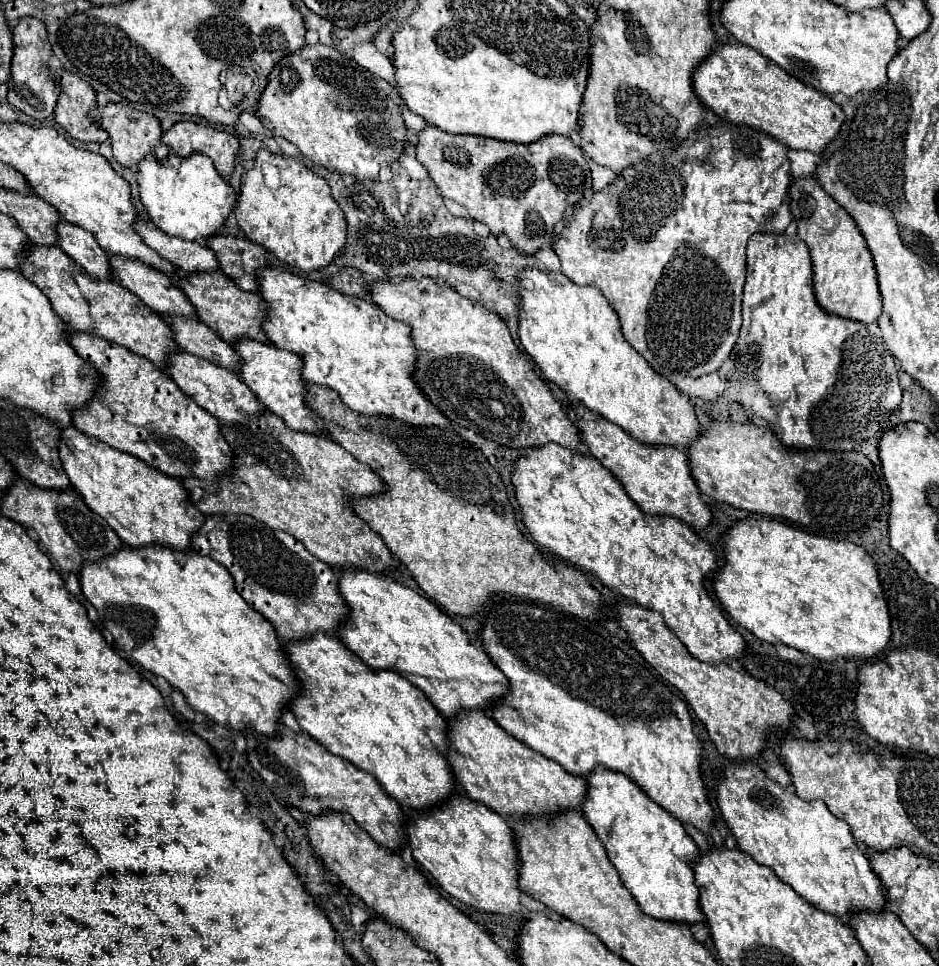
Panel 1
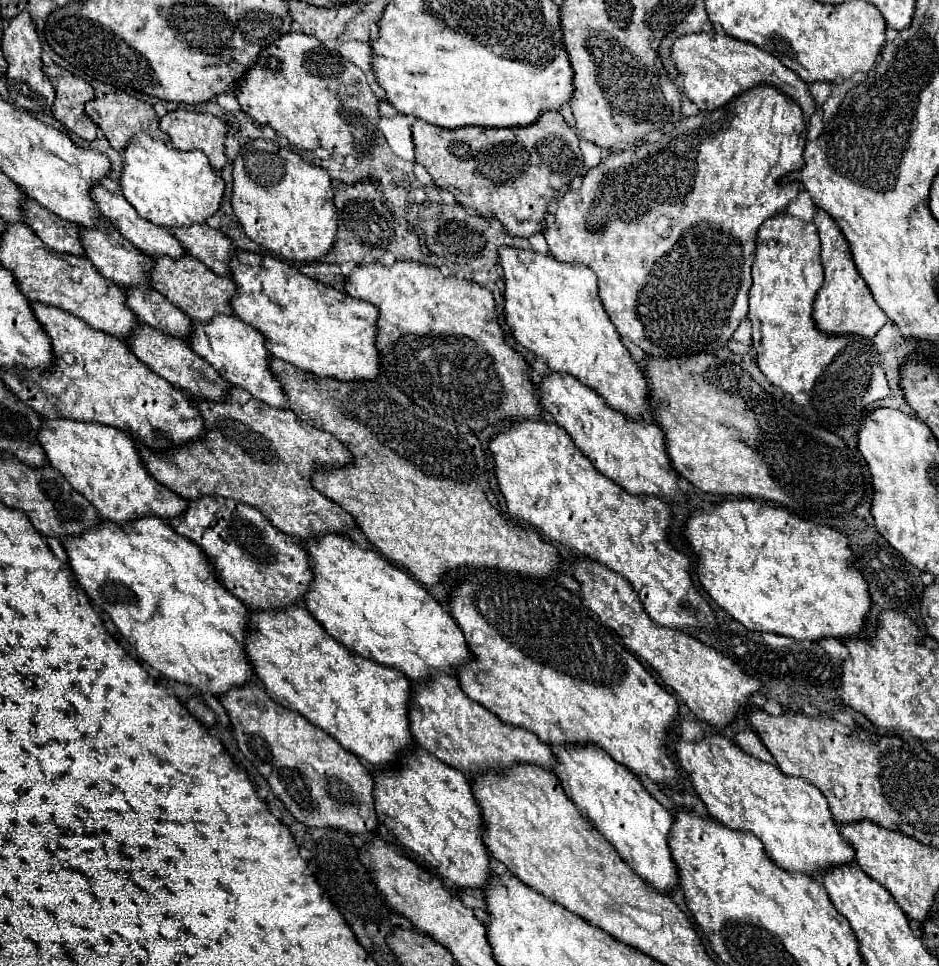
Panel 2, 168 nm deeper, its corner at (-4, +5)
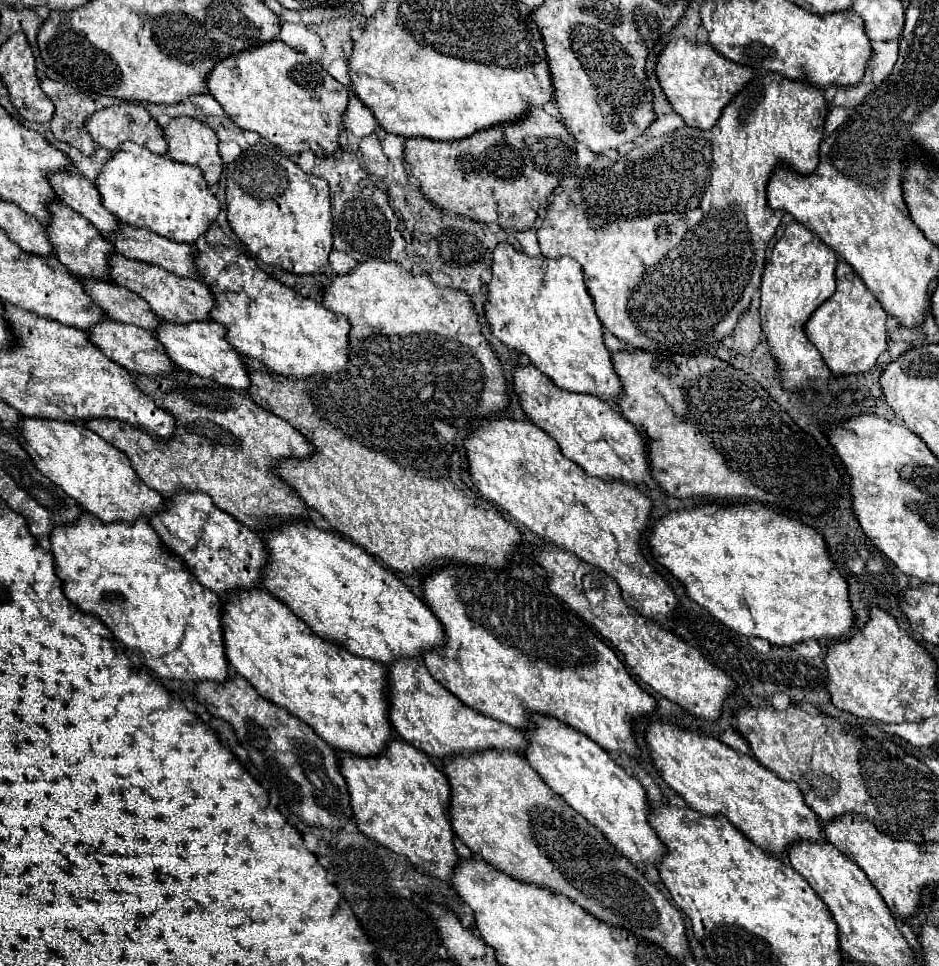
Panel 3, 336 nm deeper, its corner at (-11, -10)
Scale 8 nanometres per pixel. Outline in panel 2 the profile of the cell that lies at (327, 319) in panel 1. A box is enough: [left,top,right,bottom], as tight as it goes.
[230,250,378,380]

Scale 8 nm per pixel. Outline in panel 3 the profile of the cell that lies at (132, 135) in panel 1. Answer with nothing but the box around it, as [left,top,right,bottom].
[85,103,167,155]

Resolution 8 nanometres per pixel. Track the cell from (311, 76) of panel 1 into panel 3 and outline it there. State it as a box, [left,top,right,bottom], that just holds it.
[207,41,351,157]

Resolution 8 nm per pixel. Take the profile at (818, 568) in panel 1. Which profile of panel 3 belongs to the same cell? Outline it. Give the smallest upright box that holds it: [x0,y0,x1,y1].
[647,501,855,645]

